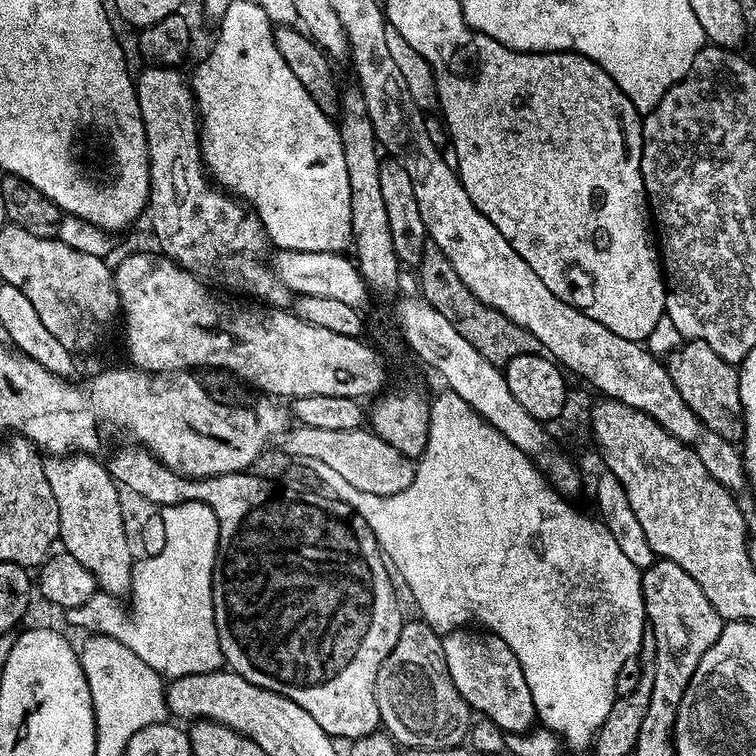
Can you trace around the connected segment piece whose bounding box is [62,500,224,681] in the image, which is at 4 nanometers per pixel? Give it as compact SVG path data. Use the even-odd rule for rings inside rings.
M187 500L181 504L165 504L159 509L163 525L166 526L166 544L160 554L145 555L132 565L132 590L129 608L123 608L117 597L109 592L96 591L86 598L82 606L63 609L62 616L72 628L81 628L81 633L118 638L122 646L130 646L150 670L169 681L190 674L215 672L224 664L220 649L218 630L214 622L214 598L212 597L212 571L218 550L218 518L210 506L201 500Z

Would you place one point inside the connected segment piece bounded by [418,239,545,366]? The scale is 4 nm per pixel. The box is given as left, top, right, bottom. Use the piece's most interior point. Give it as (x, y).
(499, 340)

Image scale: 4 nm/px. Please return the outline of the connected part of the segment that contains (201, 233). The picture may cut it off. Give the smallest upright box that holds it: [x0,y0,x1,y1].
[135,66,278,298]

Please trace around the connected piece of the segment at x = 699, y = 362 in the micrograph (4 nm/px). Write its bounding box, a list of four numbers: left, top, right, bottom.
[666,340,744,442]

